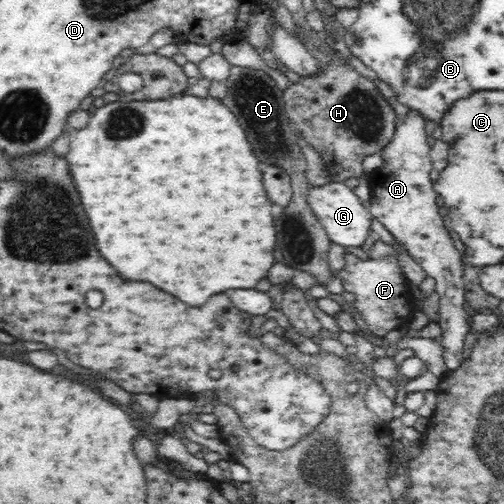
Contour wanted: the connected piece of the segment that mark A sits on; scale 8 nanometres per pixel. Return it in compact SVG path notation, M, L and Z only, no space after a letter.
M410 109L403 120L398 123L397 127L395 128L393 139L390 140L386 148L380 152L383 158L382 167L379 170L370 171L367 173L367 180L370 185L370 189L372 190L372 195L374 195L372 196L373 200L370 204L369 210L370 215L372 215L373 218L377 218L377 220L379 220L379 222L381 222L386 229L388 229L388 231L390 231L390 234L394 236L398 244L404 245L404 249L407 250L409 256L411 256L426 271L427 276L430 276L430 278L434 278L434 280L436 280L435 291L440 295L440 319L437 321L441 328L440 343L442 343L442 347L444 347L444 362L446 363L448 370L451 371L456 370L464 362L464 359L462 358L462 348L464 348L464 338L466 338L466 334L468 334L468 330L470 330L471 325L468 324L467 312L463 308L465 304L465 282L463 279L464 263L462 263L462 260L464 258L462 258L462 253L456 250L454 240L451 238L449 232L444 226L442 221L443 217L439 214L440 208L436 203L436 199L439 195L434 191L432 178L430 178L430 172L433 170L433 162L431 159L431 147L428 145L428 134L425 131L425 122L425 118L423 118L418 111Z

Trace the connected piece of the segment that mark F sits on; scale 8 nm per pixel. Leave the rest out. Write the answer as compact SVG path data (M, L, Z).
M378 240L368 254L369 258L363 260L346 253L345 265L339 270L339 278L343 290L354 295L354 308L362 315L368 330L375 336L383 337L390 330L408 327L416 311L416 304L412 303L412 299L416 298L417 292L416 288L408 285L409 281L398 265L393 246Z

